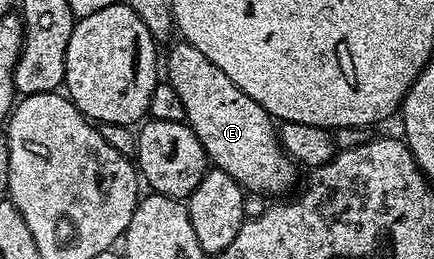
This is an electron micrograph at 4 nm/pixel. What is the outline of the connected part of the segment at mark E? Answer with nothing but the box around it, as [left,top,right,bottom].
[166,42,298,198]

